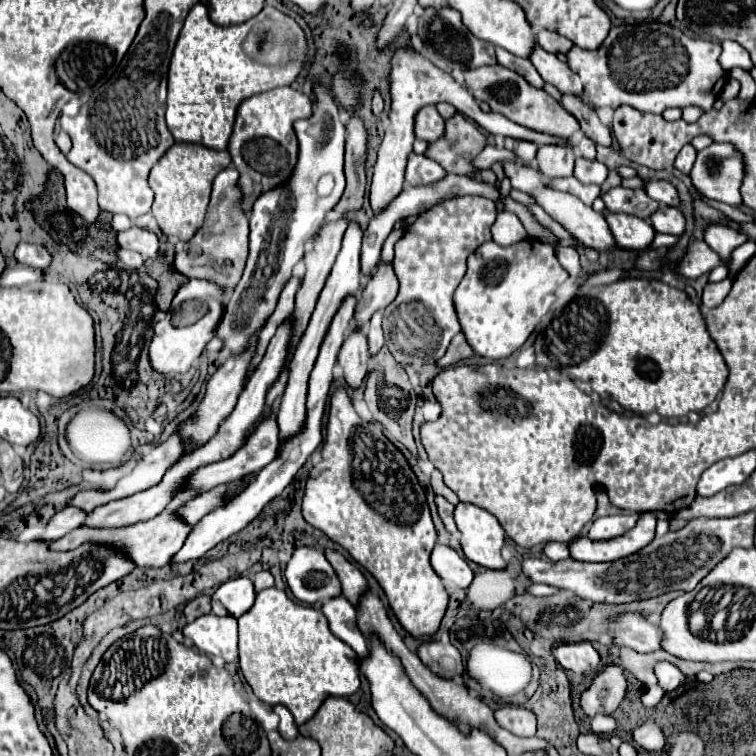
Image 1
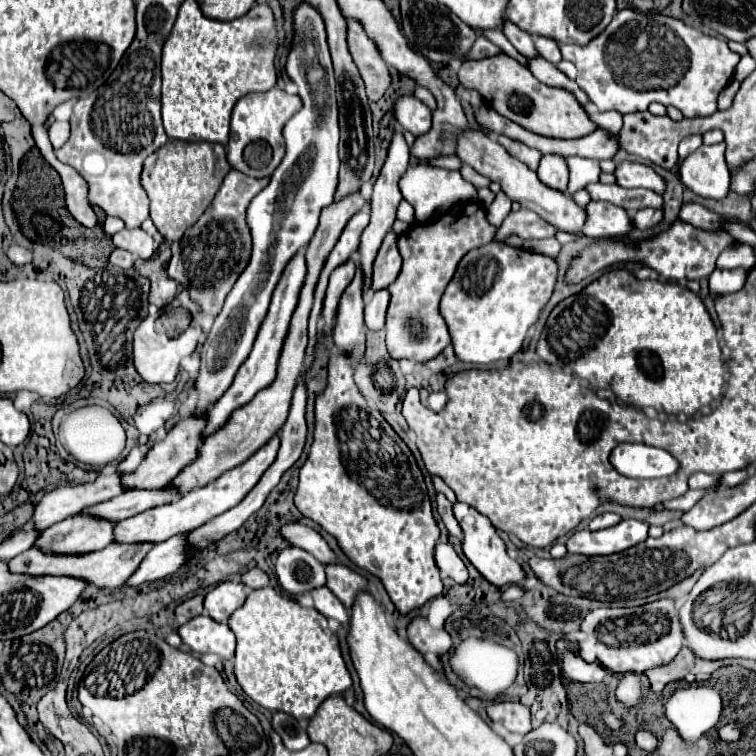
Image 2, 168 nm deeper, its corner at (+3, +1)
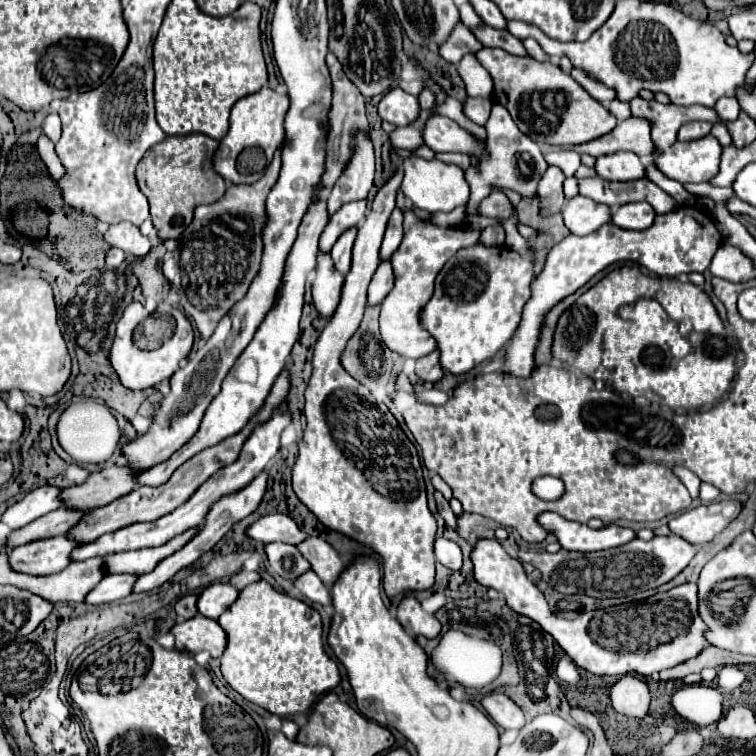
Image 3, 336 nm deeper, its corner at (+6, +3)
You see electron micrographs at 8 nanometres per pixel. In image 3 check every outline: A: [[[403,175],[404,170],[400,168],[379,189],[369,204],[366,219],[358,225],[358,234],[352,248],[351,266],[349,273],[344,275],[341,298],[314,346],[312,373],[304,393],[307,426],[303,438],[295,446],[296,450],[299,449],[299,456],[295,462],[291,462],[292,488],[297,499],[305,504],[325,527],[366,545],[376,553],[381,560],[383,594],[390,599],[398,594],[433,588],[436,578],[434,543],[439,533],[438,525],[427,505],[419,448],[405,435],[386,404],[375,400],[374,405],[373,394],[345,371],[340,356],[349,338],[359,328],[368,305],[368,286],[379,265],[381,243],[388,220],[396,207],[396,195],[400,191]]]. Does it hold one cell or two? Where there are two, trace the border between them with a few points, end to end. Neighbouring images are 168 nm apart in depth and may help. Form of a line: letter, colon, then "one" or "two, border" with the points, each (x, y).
A: one

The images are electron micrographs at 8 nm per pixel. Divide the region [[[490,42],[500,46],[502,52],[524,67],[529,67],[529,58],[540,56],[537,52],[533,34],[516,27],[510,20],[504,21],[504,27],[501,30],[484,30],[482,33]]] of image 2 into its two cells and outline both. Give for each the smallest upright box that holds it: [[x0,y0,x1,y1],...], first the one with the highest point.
[[501,19,540,58],[482,30,529,67]]

